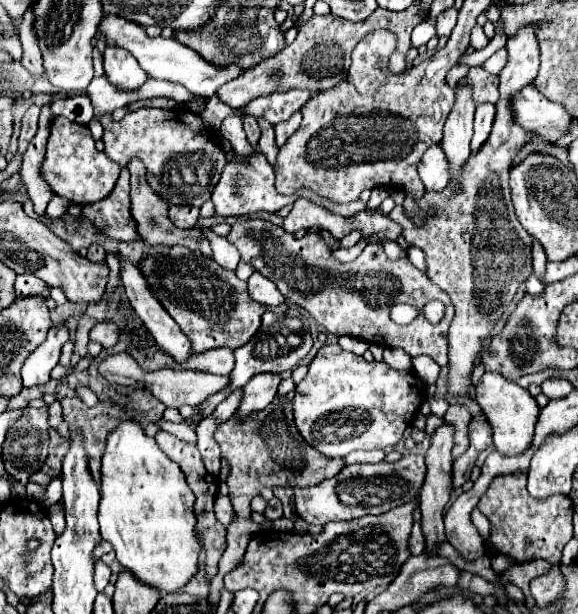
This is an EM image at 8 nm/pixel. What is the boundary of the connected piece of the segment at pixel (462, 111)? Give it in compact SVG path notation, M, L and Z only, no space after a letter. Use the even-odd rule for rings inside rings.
M468 85L456 89L454 107L444 123L444 139L442 147L450 159L450 175L460 175L460 167L464 159L470 155L470 139L472 139L472 121L474 121L474 101Z

